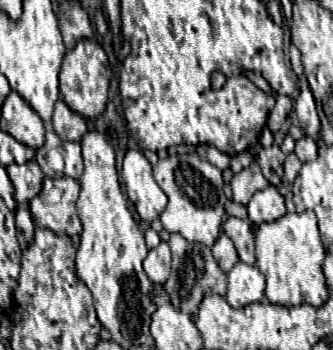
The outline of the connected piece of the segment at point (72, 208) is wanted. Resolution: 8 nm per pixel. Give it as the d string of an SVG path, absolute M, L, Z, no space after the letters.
M46 177L42 191L32 199L32 219L38 227L52 229L54 233L78 235L82 223L76 213L80 183L74 177Z

